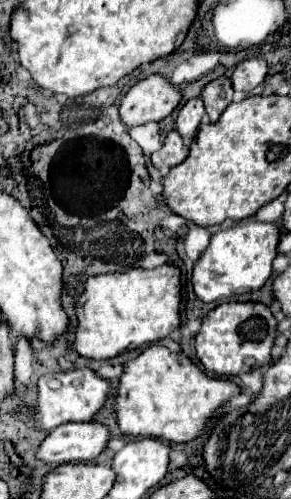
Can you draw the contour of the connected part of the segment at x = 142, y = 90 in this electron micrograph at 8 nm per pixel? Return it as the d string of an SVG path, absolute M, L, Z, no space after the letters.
M151 74L139 80L125 94L119 116L127 126L139 126L145 122L161 122L181 102L181 90L161 74Z

